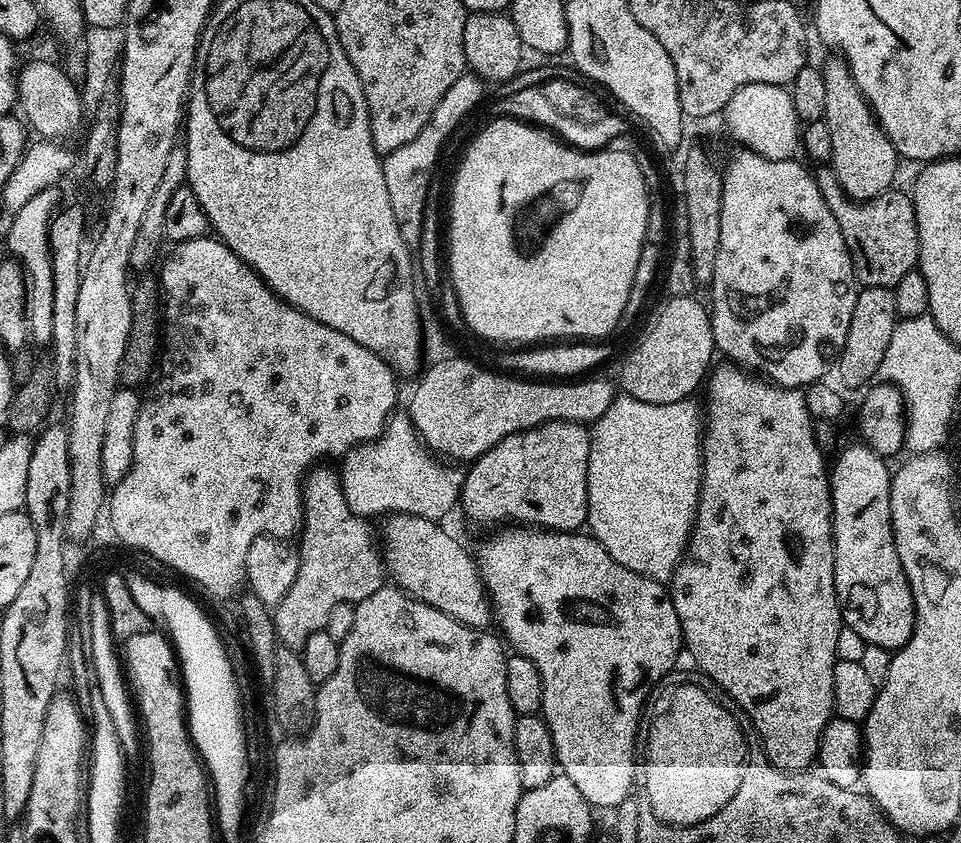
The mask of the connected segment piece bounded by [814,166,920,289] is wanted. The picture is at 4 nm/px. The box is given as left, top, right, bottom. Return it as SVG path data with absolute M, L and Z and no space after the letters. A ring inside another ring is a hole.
M831 167L817 168L820 169L814 172L816 185L818 190L822 190L822 198L826 198L826 206L830 206L830 214L838 218L838 230L842 230L857 281L866 288L895 288L905 274L917 267L920 258L918 226L911 195L907 191L889 190L869 200L852 200L842 190Z

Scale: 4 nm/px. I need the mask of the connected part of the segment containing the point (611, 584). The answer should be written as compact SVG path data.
M504 526L492 534L489 540L481 542L480 549L475 549L476 564L480 567L480 577L484 580L484 587L490 597L495 623L500 623L499 631L503 639L515 655L530 658L530 662L538 666L538 674L542 674L542 715L554 738L559 771L566 778L570 778L574 786L578 786L582 798L586 798L586 802L591 804L593 809L614 810L633 795L634 785L638 780L638 768L632 765L632 747L636 744L636 727L640 724L640 711L644 708L648 683L659 685L665 674L677 667L676 655L684 648L682 626L678 622L678 614L674 614L674 602L669 589L661 581L634 574L634 570L626 570L626 566L618 566L618 562L614 562L614 558L606 554L604 547L593 536L580 530L549 532L535 526Z

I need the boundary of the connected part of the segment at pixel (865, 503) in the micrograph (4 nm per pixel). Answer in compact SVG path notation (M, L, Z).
M863 442L857 444L848 444L840 453L835 453L836 461L830 464L830 483L833 489L848 488L845 492L837 491L832 497L832 545L834 546L834 586L836 587L836 601L840 603L840 619L843 627L848 628L856 636L861 636L863 643L873 644L874 646L884 647L889 650L901 648L910 638L910 634L914 630L914 622L916 621L916 603L912 597L912 587L904 573L902 562L898 558L898 550L894 542L894 530L892 529L892 515L890 514L890 502L888 501L887 490L892 485L892 472L887 468L885 457L880 456L874 449L868 447Z

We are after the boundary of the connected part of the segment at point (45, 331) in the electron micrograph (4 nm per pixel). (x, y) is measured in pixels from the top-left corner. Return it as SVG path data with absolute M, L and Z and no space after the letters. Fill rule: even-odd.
M53 186L34 194L18 214L14 214L14 222L6 234L8 248L13 257L23 265L25 273L30 277L27 285L27 322L28 335L34 341L51 345L52 342L52 323L50 314L54 314L52 305L52 295L54 286L52 285L52 251L48 249L48 227L52 224L54 213L61 207L59 187Z

